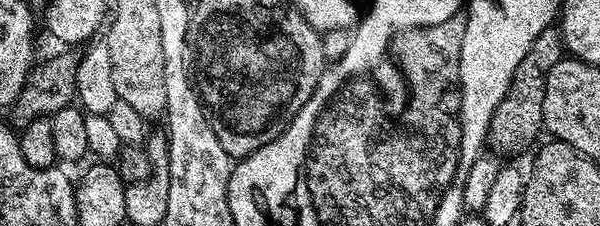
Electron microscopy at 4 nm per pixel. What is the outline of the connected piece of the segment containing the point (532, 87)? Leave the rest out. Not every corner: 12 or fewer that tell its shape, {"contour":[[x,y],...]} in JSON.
{"contour":[[543,30],[514,68],[487,145],[524,146],[541,133],[546,76],[565,57]]}

